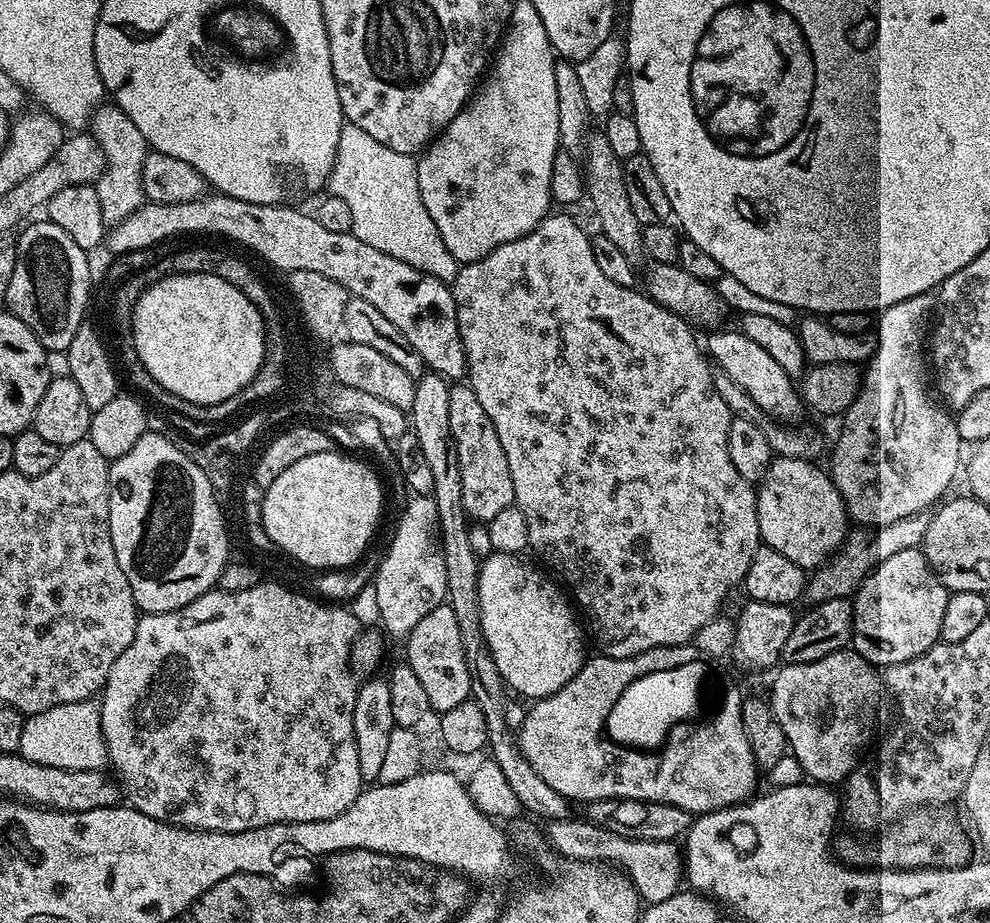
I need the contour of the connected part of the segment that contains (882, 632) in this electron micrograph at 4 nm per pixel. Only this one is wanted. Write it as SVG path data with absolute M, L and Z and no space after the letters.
M920 548L886 558L854 593L851 647L873 666L910 662L926 654L940 640L948 593Z

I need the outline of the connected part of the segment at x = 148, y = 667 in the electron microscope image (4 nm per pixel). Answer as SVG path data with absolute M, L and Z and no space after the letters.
M267 579L250 586L217 586L198 594L185 604L144 612L133 623L126 642L110 665L108 703L104 706L104 728L109 741L144 759L152 789L148 792L147 807L157 814L167 814L206 828L246 830L265 828L271 824L305 824L332 820L342 814L359 798L365 783L358 770L358 746L354 738L354 698L358 680L352 673L351 648L362 632L351 607L325 602L315 595L303 596L284 584L268 584Z

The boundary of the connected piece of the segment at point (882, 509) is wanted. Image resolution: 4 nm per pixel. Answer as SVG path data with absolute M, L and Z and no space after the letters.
M925 294L906 298L906 302L898 302L879 313L880 325L877 328L875 325L874 328L878 341L876 352L863 369L860 397L843 417L844 429L841 430L840 437L836 440L836 449L832 452L830 475L832 483L844 500L849 517L857 525L881 528L890 522L898 522L898 518L910 518L910 514L931 509L951 486L956 471L959 468L961 471L962 441L956 421L935 399L932 401L924 389L926 356L925 353L924 356L920 353L920 343L923 340L925 343L924 319L927 316L929 319L933 304L933 297Z

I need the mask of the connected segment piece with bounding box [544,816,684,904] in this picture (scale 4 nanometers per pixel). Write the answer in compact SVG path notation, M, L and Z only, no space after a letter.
M572 816L547 821L544 832L547 841L549 838L563 859L612 864L620 862L619 867L625 871L645 903L662 902L663 899L672 897L681 887L684 878L683 851L675 841L666 843L628 840L609 828L598 827L584 818L575 820Z

